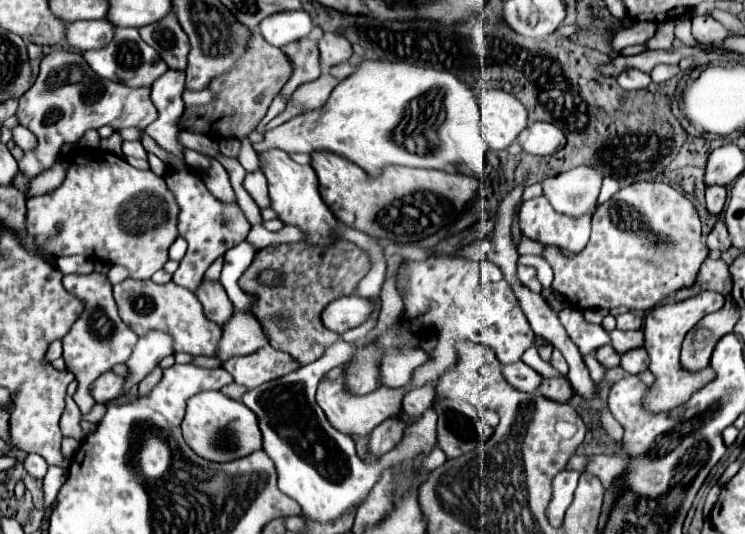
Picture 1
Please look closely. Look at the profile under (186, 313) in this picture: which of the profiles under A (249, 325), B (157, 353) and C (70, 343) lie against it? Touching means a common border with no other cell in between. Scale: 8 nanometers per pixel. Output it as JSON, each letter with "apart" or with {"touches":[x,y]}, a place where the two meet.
{"A":{"touches":[218,342]},"B":{"touches":[163,330]},"C":{"touches":[120,316]}}

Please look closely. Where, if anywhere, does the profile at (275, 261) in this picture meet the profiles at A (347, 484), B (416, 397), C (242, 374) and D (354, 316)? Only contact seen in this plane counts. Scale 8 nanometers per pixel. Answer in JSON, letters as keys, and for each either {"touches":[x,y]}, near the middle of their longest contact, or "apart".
{"A":{"touches":[320,356]},"B":"apart","C":{"touches":[284,353]},"D":{"touches":[325,308]}}

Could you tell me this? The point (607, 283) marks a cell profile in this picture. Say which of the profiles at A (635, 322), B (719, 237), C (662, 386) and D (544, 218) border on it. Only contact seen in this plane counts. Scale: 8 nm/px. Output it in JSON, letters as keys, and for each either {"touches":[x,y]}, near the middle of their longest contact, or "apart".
{"A":{"touches":[633,311]},"B":{"touches":[707,246]},"C":{"touches":[657,305]},"D":{"touches":[590,235]}}

